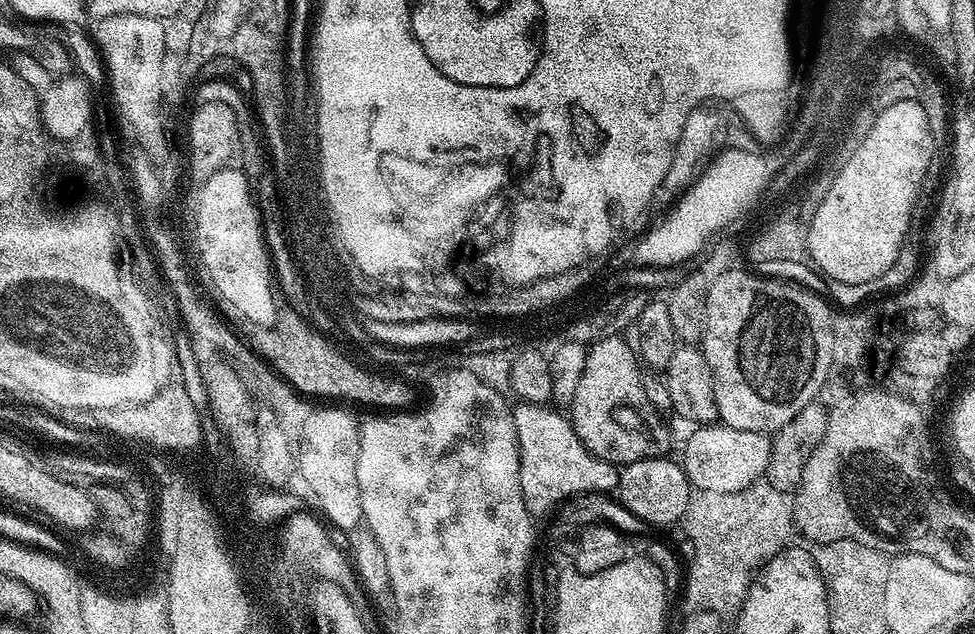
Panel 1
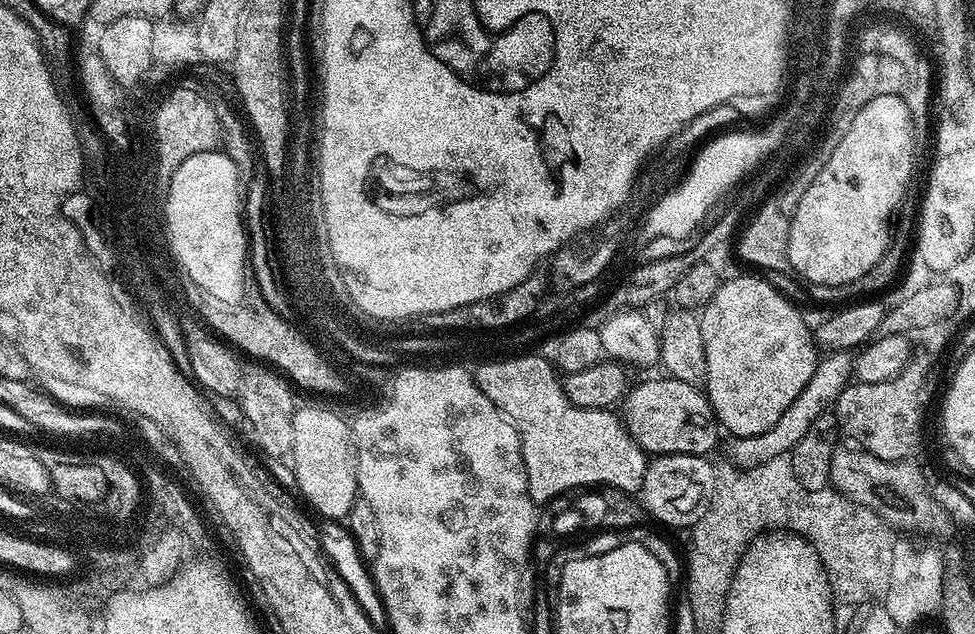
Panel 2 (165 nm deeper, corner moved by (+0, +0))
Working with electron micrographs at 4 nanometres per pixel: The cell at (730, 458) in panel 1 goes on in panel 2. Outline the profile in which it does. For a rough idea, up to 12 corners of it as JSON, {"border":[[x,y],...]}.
{"border":[[853,355],[821,357],[770,431],[739,437],[739,467],[791,453],[843,395]]}

